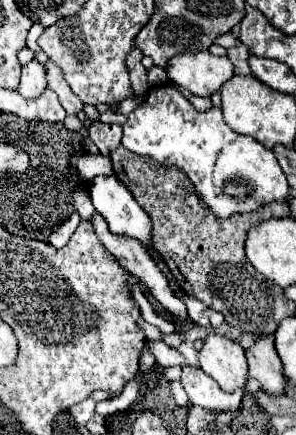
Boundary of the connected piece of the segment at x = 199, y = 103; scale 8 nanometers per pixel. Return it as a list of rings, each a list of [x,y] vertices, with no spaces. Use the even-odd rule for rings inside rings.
[[[181,90],[181,92],[187,96],[187,100],[189,100],[197,110],[205,110],[205,108],[211,108],[211,106],[213,106],[209,96],[193,96],[189,90],[187,90],[187,92],[185,92],[185,90]]]

